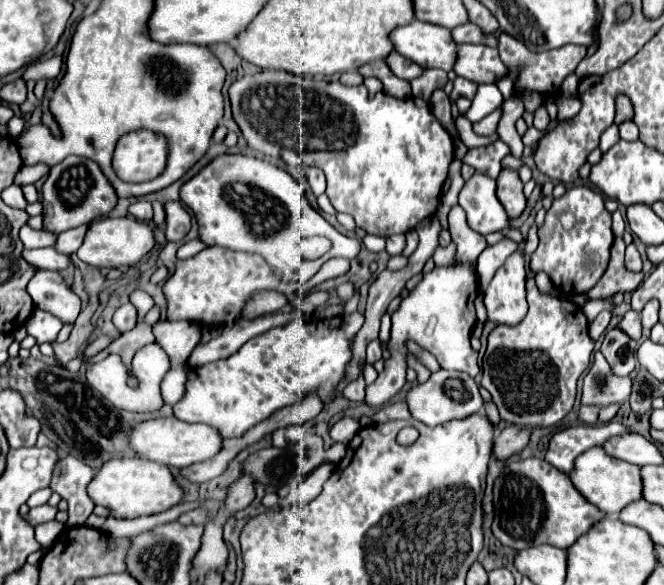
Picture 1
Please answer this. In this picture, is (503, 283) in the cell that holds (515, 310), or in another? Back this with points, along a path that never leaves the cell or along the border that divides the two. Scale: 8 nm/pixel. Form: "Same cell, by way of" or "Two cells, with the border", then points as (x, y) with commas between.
Same cell, by way of (505, 297)

